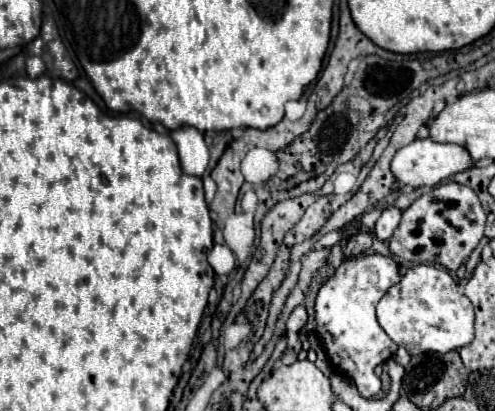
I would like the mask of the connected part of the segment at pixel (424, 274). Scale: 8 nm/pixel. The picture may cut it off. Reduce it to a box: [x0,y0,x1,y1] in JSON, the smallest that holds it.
[377,265,473,355]

